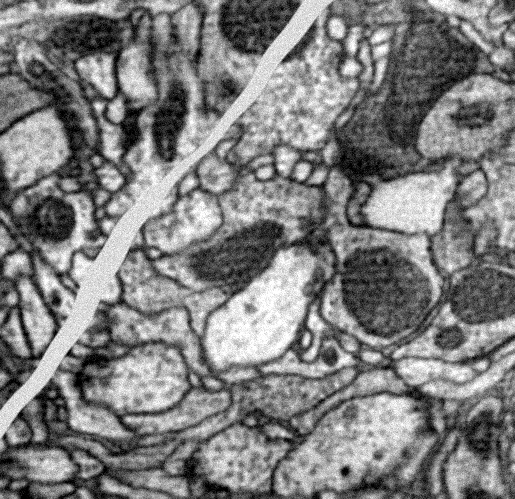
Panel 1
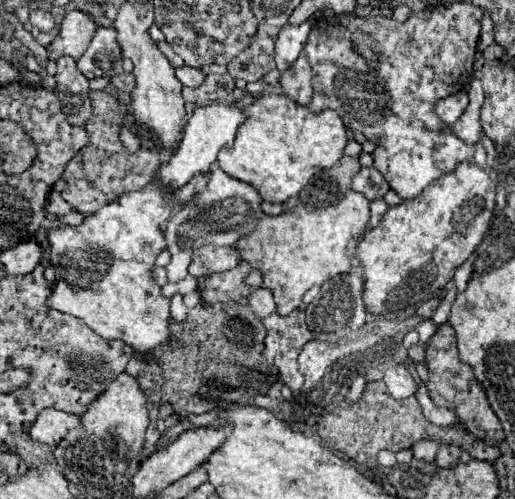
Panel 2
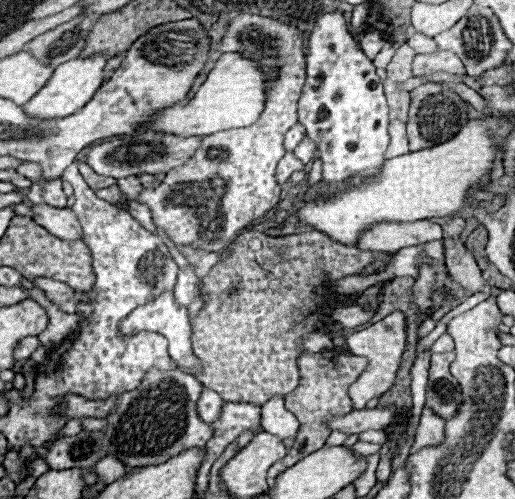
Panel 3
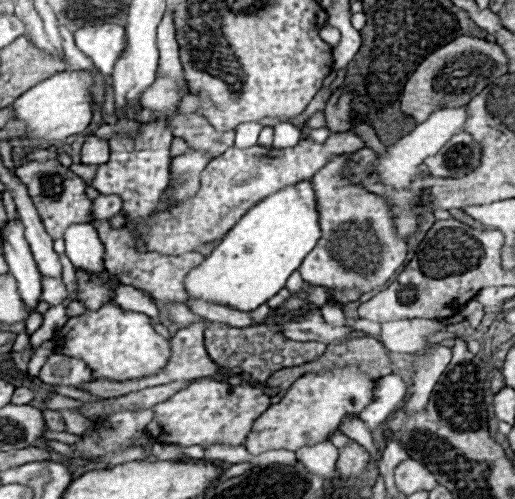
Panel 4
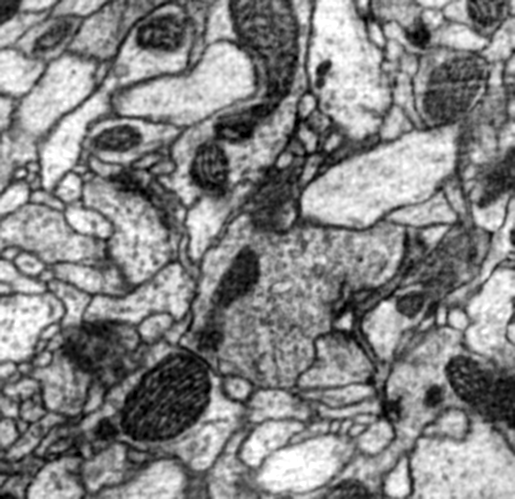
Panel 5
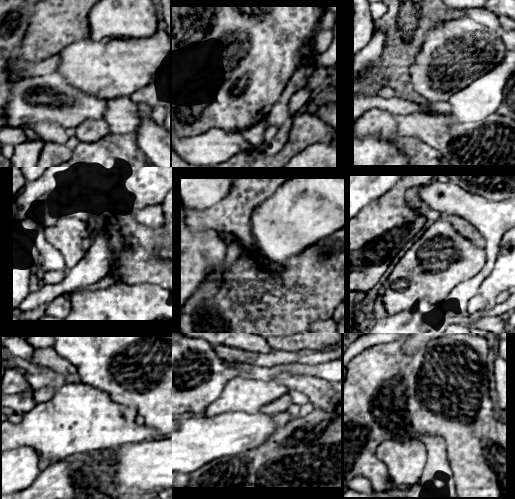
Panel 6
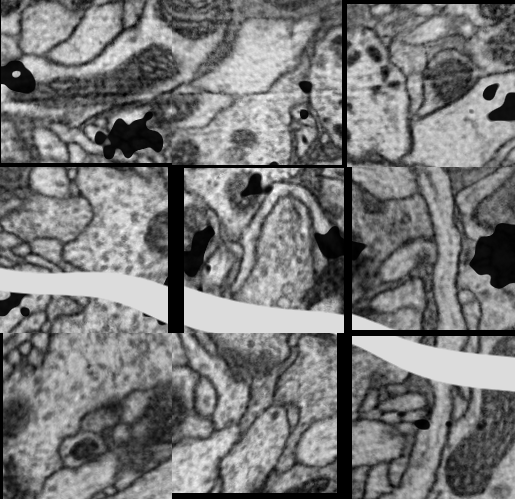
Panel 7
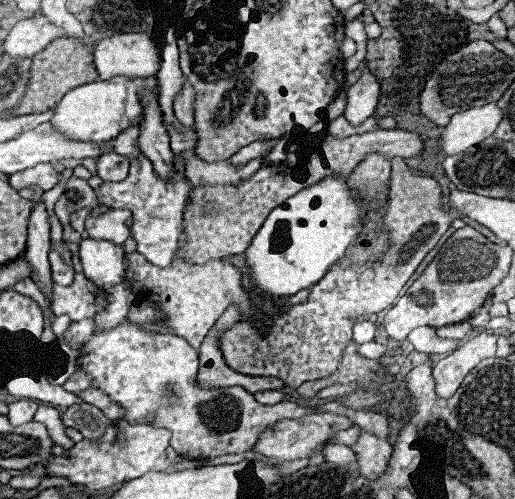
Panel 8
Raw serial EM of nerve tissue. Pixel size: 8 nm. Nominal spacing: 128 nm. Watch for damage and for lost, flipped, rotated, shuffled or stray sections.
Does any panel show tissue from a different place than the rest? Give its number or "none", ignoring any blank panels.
2

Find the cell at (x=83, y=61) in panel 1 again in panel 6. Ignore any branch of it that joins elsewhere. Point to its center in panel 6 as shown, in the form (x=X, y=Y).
(x=127, y=12)

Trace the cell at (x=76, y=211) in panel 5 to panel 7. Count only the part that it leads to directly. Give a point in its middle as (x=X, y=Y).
(x=51, y=182)

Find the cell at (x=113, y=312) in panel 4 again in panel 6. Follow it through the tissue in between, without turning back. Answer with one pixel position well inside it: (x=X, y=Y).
(x=129, y=349)

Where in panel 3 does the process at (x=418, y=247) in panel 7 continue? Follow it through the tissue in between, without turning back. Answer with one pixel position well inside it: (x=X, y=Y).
(x=350, y=317)

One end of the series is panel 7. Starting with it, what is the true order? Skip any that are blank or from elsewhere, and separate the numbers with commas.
7, 3, 5, 6, 8, 4, 1

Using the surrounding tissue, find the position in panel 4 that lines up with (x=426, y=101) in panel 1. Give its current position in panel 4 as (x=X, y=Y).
(x=406, y=65)

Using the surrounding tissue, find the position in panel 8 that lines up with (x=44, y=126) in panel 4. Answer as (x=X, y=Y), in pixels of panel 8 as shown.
(x=63, y=142)

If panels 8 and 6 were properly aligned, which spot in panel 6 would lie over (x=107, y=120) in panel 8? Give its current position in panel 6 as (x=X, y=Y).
(x=91, y=81)

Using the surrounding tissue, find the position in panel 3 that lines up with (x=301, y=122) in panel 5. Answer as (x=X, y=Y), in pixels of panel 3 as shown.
(x=294, y=144)

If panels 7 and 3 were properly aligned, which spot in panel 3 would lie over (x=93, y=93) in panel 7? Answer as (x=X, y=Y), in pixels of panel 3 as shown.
(x=83, y=131)

